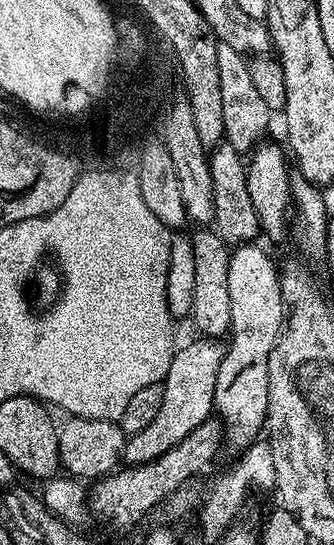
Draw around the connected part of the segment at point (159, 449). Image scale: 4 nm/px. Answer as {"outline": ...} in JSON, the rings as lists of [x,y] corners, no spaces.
{"outline":[[[212,338],[195,339],[190,341],[185,348],[177,347],[173,351],[170,370],[162,381],[164,390],[162,406],[158,410],[158,414],[154,414],[154,422],[150,422],[150,426],[146,426],[146,430],[135,432],[125,439],[123,459],[129,465],[146,464],[154,458],[166,454],[166,450],[170,450],[172,446],[178,446],[178,442],[182,442],[182,438],[186,438],[186,434],[190,434],[190,430],[202,426],[202,422],[206,422],[213,415],[214,382],[218,382],[218,366],[224,356],[225,345]]]}

